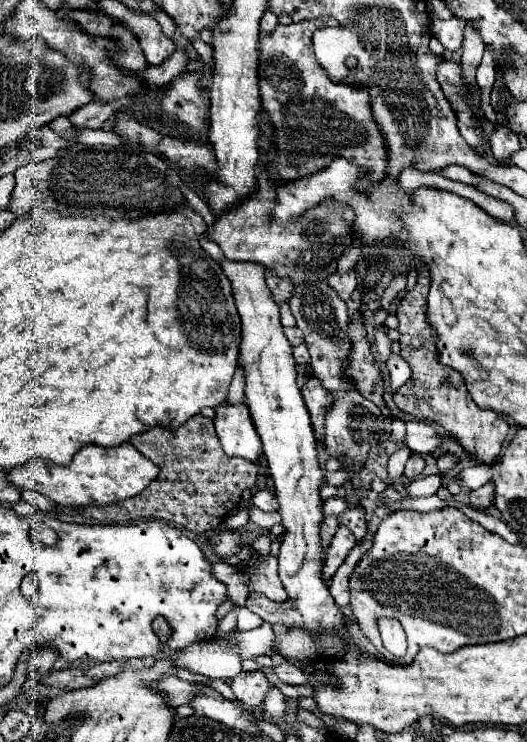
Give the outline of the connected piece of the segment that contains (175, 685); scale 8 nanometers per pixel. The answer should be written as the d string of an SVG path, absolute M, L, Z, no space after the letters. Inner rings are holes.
M165 676L161 682L155 682L157 684L157 690L161 692L163 690L163 694L167 696L167 700L169 700L169 704L173 704L175 708L179 706L179 704L187 704L189 702L189 698L195 694L195 686L193 684L189 684L189 682L183 682L183 680L179 680L179 678L175 678L175 676Z

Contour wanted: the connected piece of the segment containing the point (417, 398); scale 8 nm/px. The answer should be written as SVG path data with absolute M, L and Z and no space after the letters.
M425 268L419 270L415 288L401 300L397 308L397 320L399 320L399 346L401 356L411 366L411 378L393 394L393 400L397 408L409 416L415 416L417 420L427 420L431 424L437 424L441 430L451 432L451 436L457 440L457 444L475 456L481 464L493 466L505 436L509 432L509 426L503 416L491 410L481 410L469 396L465 382L457 370L449 370L449 366L443 366L435 358L435 334L425 318L425 302L429 292L429 272Z

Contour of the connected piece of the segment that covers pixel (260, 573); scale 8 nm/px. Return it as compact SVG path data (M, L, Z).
M267 554L259 558L259 564L245 570L245 584L249 592L261 592L275 602L283 602L287 598L281 580L279 580L279 566L277 556Z

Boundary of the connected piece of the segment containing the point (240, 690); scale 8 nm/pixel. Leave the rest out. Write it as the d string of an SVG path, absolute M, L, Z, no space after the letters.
M263 670L257 672L241 672L237 678L231 680L231 690L235 694L235 698L249 706L249 708L259 708L263 706L265 694L269 692L273 684L269 682L267 674Z

